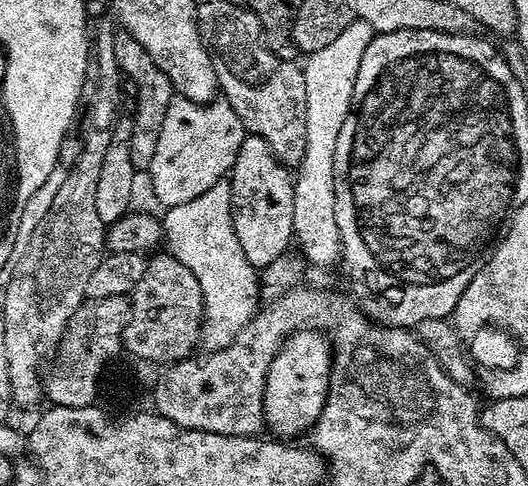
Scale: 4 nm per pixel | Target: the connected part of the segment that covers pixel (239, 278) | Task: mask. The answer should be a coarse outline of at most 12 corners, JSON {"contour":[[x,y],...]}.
{"contour":[[231,183],[162,214],[166,252],[201,283],[202,348],[261,308]]}

